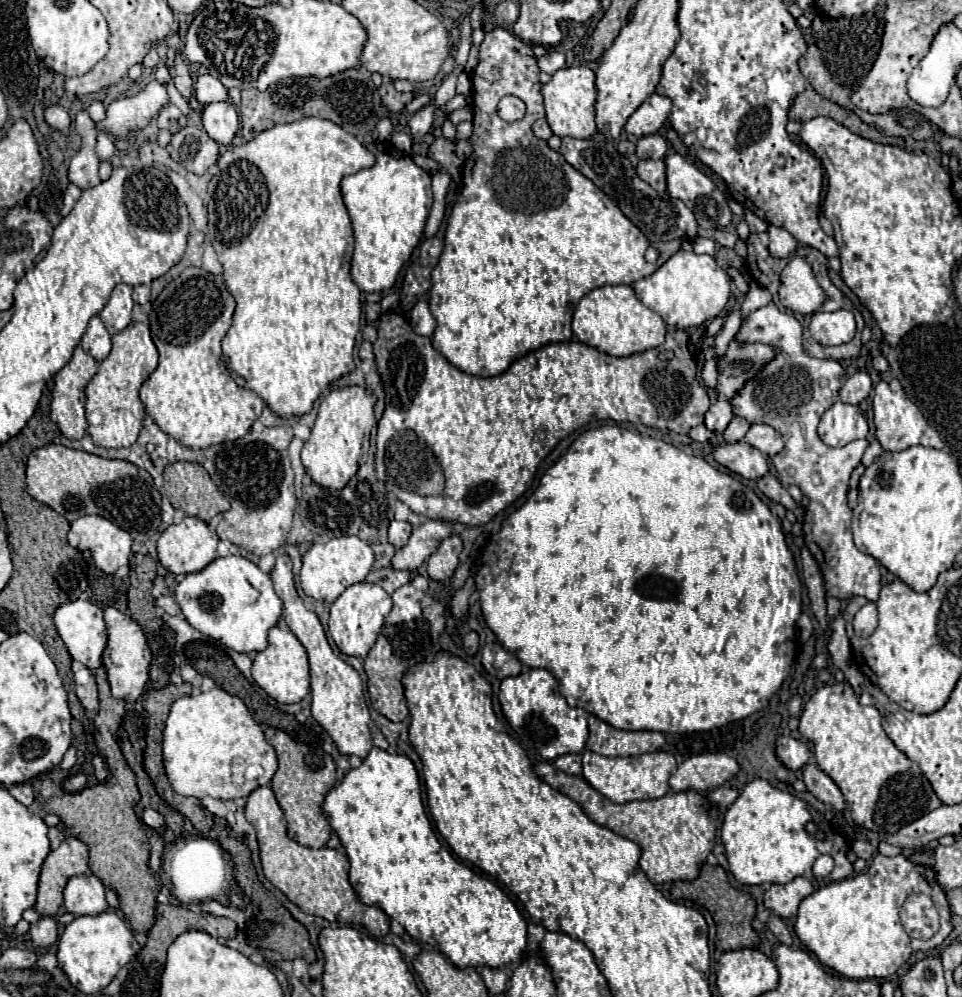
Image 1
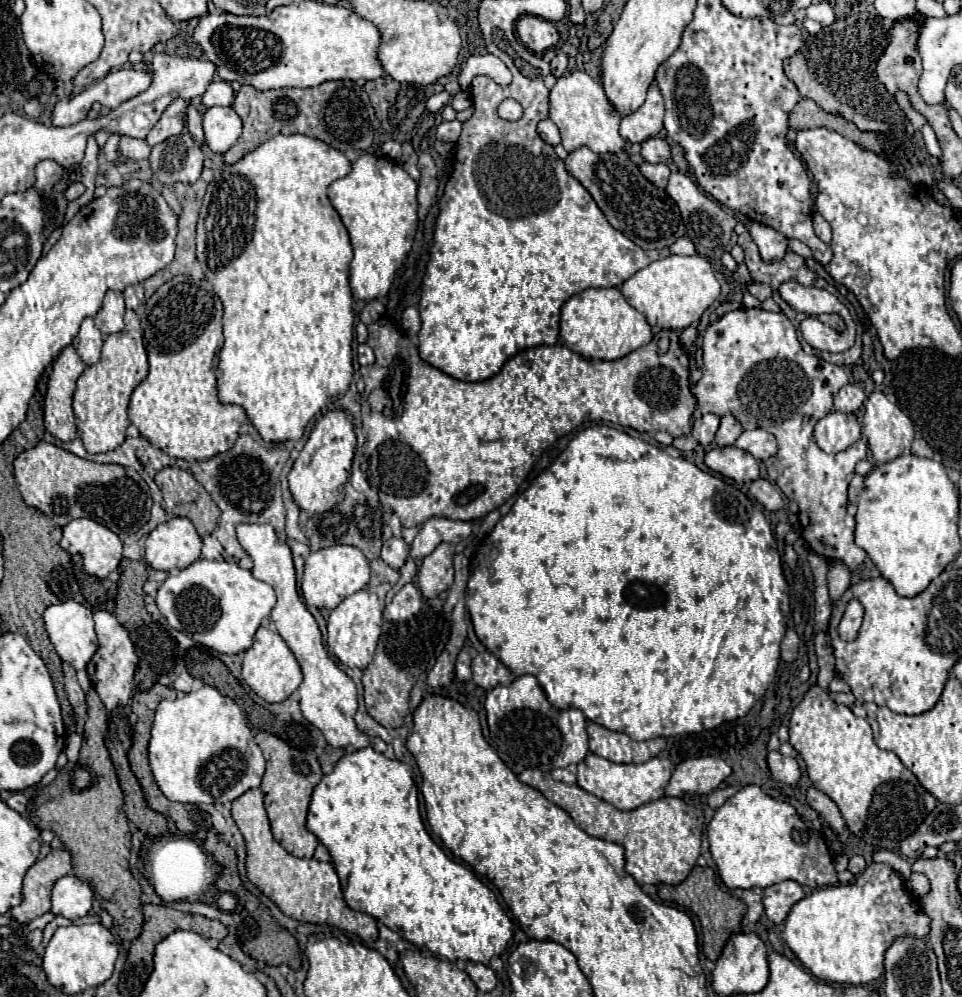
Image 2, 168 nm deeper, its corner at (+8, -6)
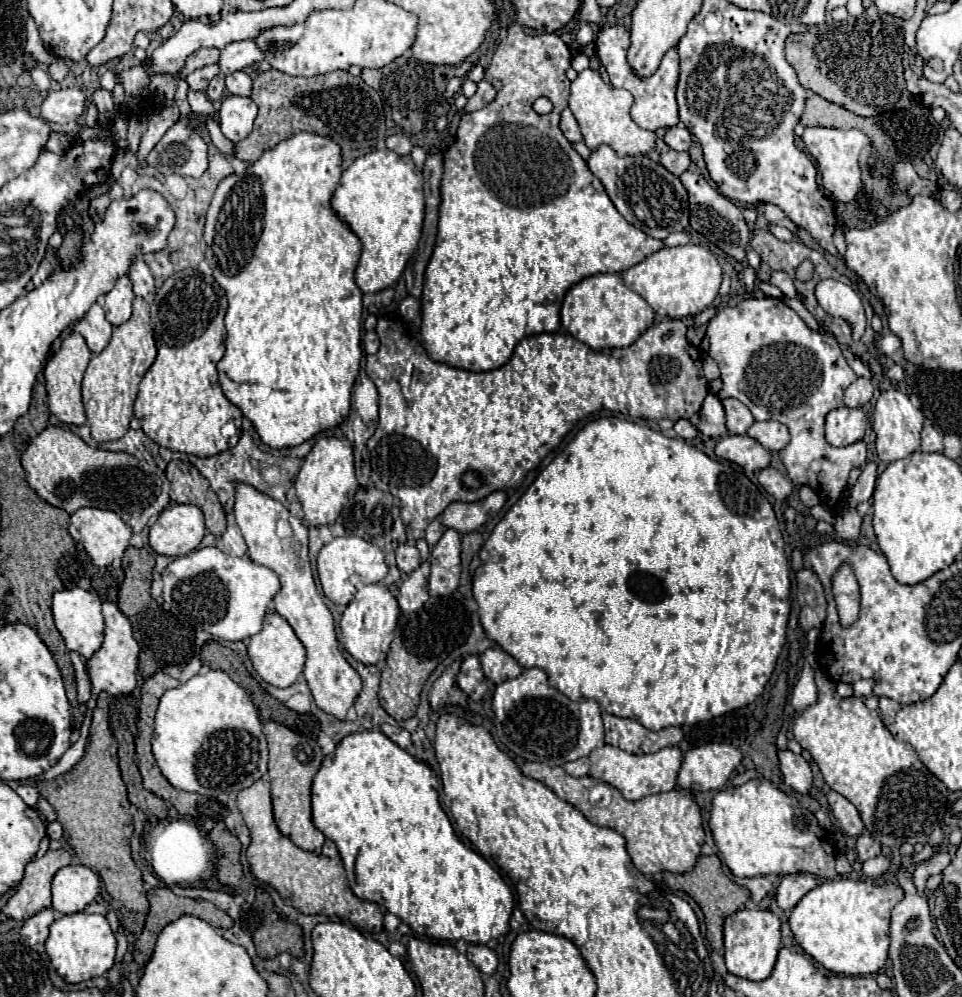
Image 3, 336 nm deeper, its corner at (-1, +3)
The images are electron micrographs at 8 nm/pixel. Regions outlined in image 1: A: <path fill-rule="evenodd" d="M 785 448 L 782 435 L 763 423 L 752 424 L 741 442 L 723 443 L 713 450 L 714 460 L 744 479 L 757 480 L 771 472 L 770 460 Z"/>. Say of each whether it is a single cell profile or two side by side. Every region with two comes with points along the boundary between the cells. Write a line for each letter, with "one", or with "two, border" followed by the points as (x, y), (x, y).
A: two, border (743, 441), (756, 447), (769, 460)

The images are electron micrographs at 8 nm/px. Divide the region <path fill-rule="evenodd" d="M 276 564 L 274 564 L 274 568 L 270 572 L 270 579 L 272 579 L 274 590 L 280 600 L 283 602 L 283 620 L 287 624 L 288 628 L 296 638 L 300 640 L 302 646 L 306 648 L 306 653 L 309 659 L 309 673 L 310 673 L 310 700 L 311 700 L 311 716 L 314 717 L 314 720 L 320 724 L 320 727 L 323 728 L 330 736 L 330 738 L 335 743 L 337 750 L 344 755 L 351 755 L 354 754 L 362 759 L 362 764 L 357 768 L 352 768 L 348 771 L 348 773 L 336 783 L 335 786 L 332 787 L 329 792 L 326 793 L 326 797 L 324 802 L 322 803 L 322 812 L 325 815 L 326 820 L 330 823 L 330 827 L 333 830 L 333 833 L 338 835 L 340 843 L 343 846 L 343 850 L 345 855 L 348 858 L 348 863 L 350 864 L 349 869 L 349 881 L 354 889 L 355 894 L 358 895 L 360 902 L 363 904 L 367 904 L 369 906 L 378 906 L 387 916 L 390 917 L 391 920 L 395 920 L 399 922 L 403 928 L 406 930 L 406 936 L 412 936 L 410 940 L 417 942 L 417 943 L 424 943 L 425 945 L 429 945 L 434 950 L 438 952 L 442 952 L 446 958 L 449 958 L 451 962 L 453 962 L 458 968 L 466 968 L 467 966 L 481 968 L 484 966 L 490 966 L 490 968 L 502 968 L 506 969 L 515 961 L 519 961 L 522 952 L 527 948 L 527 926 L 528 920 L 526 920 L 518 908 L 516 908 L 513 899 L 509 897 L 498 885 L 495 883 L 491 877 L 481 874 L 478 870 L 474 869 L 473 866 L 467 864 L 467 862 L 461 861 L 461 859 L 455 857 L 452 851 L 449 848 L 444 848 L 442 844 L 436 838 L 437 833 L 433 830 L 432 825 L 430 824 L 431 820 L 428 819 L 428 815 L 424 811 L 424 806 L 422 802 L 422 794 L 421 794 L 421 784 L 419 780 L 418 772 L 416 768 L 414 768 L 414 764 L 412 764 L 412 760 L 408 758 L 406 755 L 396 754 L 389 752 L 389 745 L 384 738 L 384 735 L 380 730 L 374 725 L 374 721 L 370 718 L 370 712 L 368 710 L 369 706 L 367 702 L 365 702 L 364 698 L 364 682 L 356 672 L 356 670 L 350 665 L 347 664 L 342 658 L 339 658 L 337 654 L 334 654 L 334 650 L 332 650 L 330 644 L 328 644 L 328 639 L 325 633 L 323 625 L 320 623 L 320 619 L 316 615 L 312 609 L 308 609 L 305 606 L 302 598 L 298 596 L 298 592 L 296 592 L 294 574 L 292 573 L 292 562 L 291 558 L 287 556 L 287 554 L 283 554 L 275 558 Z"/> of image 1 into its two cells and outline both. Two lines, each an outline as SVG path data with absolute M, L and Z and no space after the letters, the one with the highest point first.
M283 554L275 558L270 572L274 590L283 602L283 620L302 646L309 659L311 716L320 724L344 755L354 754L366 758L371 748L389 749L388 742L370 718L369 706L364 698L364 682L356 670L337 654L334 654L320 619L312 609L305 606L296 592L291 558Z
M371 748L362 764L352 768L326 793L322 812L338 835L350 864L349 881L360 902L378 906L391 920L399 922L410 940L442 952L458 968L467 966L506 969L519 961L527 948L526 920L513 899L491 877L455 857L436 838L437 833L424 811L418 772L406 755Z

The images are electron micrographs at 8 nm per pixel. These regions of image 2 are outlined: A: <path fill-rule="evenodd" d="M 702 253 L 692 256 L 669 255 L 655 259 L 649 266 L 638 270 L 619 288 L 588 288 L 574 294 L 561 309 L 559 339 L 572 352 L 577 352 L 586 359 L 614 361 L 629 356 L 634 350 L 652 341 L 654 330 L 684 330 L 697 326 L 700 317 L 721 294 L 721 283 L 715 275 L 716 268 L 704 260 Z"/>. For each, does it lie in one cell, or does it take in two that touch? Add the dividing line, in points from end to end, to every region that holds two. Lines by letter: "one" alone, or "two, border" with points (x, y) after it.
A: two, border (619, 288), (623, 297), (645, 317), (645, 320), (652, 329)

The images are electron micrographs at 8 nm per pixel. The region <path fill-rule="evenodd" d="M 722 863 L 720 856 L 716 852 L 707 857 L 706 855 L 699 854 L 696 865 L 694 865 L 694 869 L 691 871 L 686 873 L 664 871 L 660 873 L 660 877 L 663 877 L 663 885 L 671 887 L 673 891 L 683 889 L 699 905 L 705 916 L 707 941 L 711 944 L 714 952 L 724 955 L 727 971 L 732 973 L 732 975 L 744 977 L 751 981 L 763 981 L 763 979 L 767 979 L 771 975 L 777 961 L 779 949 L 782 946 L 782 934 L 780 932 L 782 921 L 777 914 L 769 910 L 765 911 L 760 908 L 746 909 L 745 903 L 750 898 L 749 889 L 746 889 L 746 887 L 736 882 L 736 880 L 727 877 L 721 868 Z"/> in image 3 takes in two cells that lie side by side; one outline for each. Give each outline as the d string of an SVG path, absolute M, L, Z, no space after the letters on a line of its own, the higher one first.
M716 852L707 857L699 854L696 865L691 871L686 873L664 871L660 873L660 877L663 877L663 885L671 887L673 891L683 889L699 905L705 916L707 941L711 944L712 950L720 954L724 954L723 925L726 917L736 913L738 909L745 908L745 903L750 898L749 889L723 873L722 863L720 856Z
M760 908L738 909L726 917L723 925L724 961L727 971L751 981L763 981L771 975L782 946L782 921L777 914Z

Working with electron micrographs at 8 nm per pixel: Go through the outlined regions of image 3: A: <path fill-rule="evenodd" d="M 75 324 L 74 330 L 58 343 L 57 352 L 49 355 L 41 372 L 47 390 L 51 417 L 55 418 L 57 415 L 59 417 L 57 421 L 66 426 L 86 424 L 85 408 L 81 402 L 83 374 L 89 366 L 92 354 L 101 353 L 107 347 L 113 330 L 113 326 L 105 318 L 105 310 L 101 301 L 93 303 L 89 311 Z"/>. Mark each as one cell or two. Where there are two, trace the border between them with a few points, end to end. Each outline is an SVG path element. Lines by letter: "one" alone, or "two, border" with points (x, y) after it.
A: two, border (74, 330), (84, 339), (86, 346), (92, 353)

